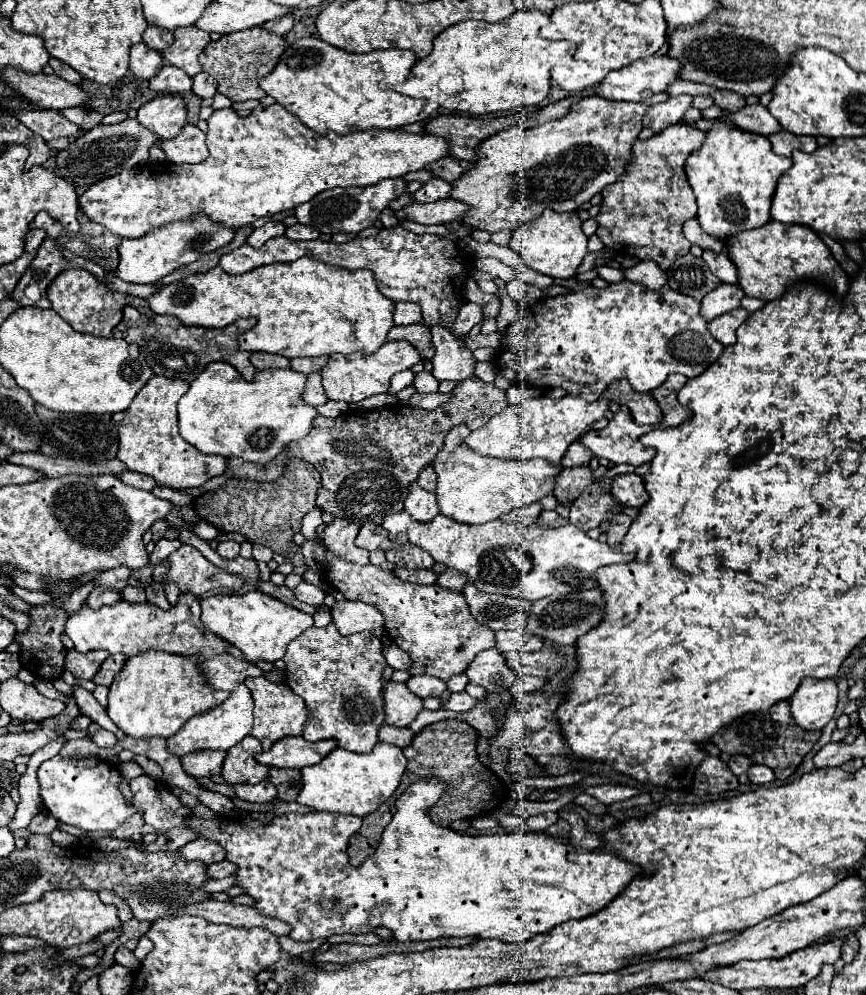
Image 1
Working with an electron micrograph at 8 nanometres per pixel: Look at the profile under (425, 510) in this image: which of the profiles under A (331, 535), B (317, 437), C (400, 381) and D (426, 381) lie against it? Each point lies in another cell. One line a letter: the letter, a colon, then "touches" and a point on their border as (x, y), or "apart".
A: apart
B: touches (407, 494)
C: apart
D: apart

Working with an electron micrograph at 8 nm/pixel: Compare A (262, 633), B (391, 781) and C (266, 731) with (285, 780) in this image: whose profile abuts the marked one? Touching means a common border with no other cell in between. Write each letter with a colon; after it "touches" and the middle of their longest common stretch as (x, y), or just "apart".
A: apart
B: touches (300, 785)
C: apart

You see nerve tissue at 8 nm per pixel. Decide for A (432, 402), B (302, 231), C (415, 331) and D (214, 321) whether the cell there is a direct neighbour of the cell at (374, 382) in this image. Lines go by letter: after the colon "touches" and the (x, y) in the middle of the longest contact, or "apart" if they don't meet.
A: apart
B: apart
C: touches (410, 344)
D: touches (358, 352)

